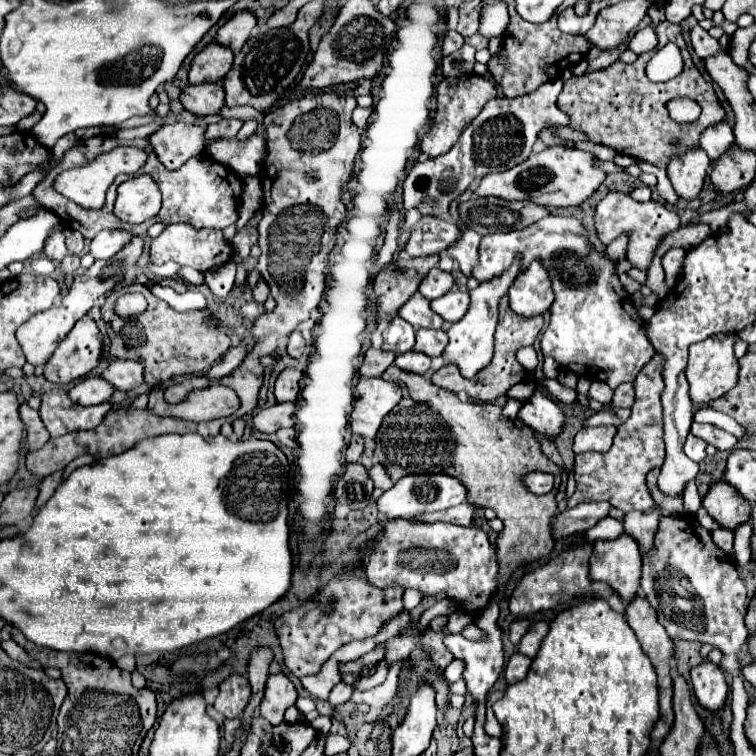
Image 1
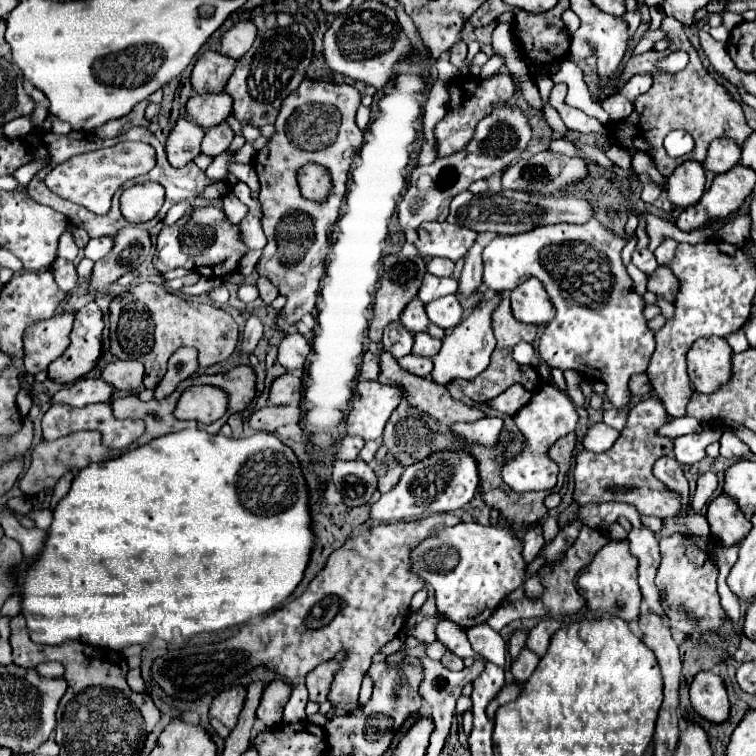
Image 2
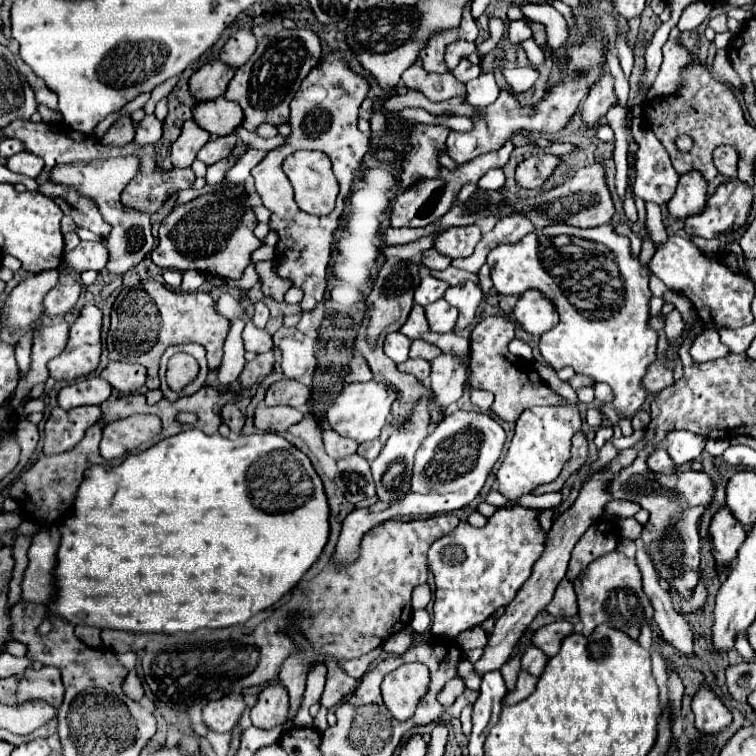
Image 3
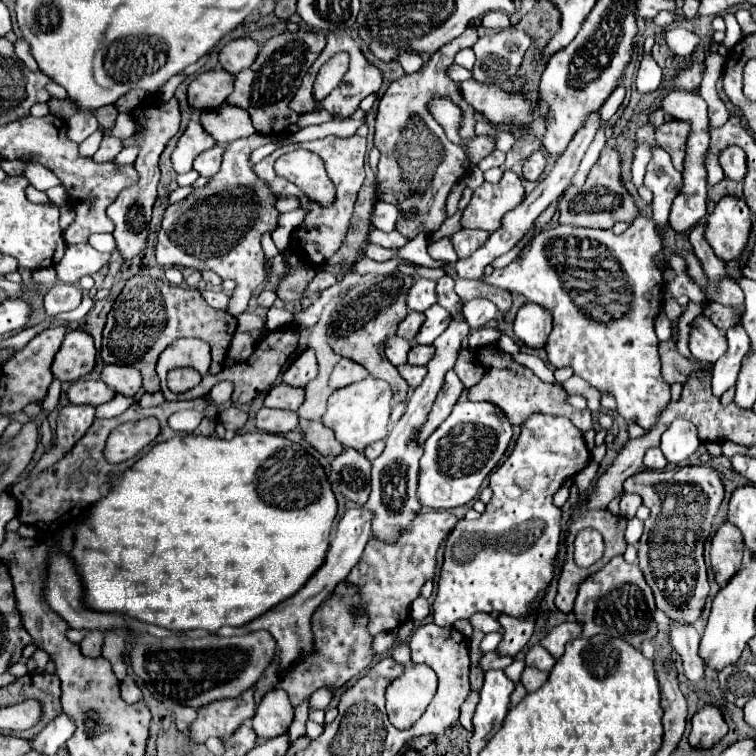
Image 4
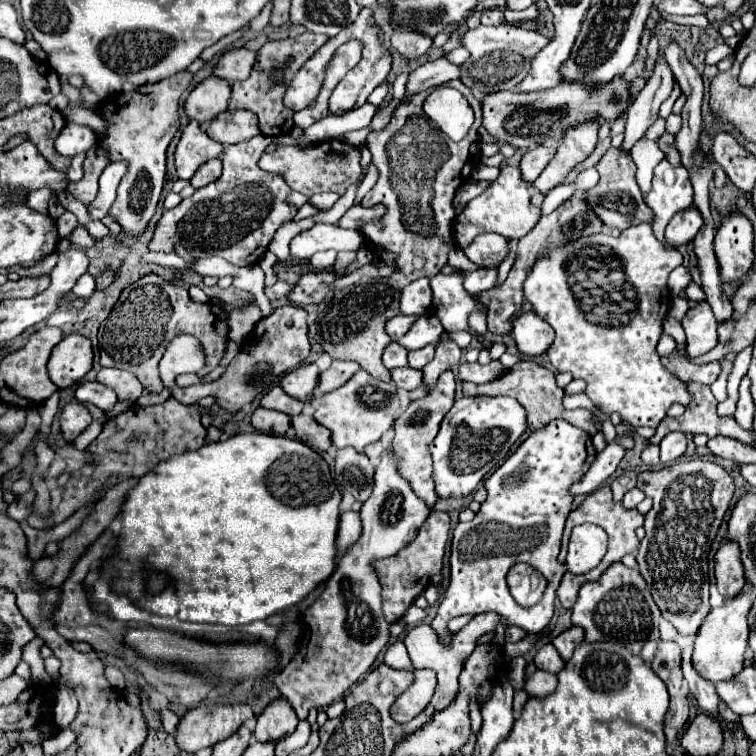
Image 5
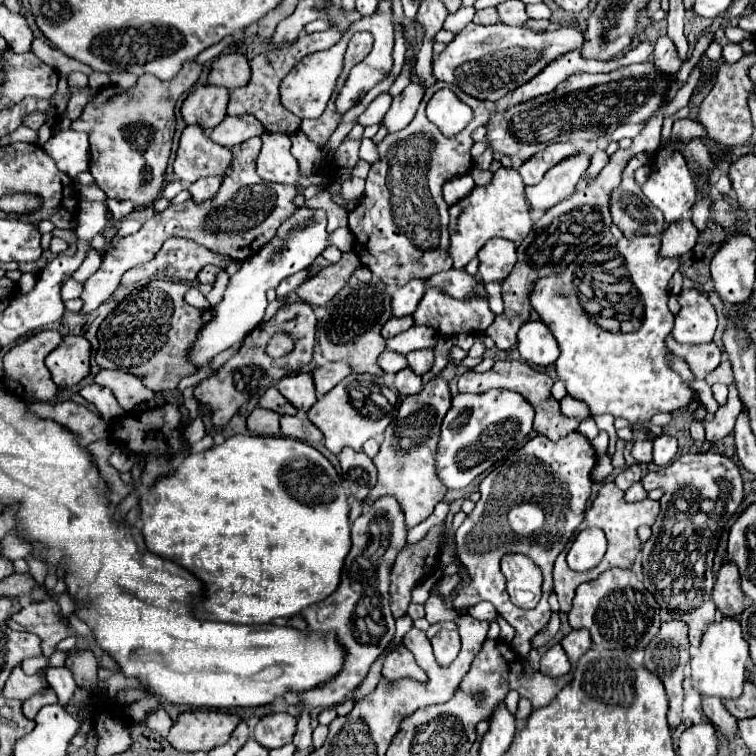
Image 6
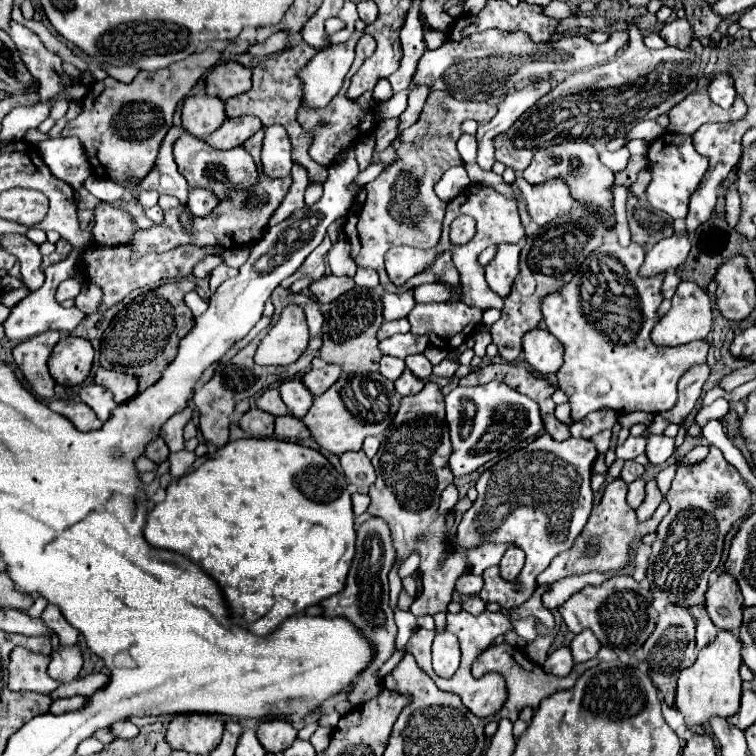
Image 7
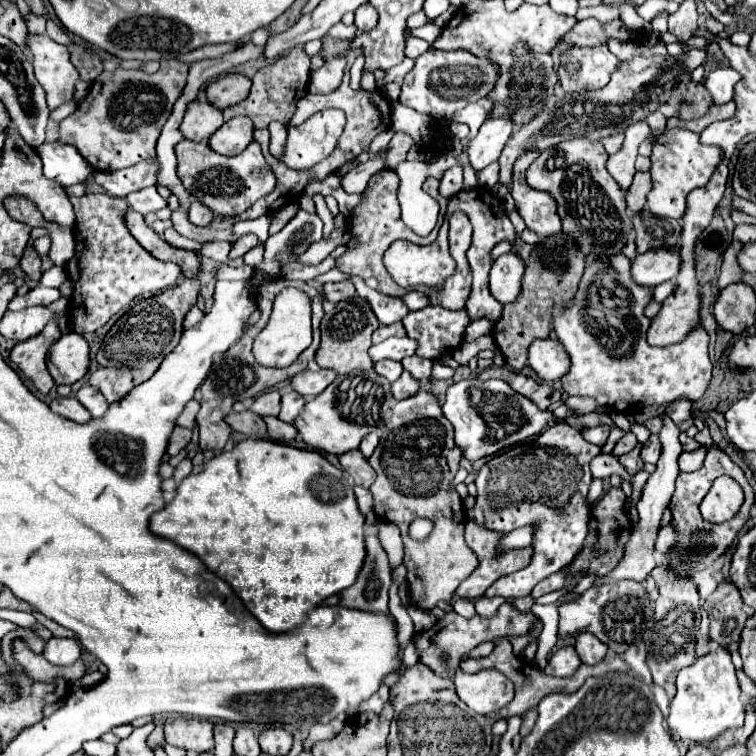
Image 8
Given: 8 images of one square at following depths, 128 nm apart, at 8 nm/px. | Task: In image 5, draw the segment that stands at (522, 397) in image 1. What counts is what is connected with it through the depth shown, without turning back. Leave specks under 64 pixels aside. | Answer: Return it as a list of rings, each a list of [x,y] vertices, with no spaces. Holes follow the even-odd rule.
[[[398,314],[398,316],[394,316],[392,320],[386,322],[386,334],[396,342],[410,330],[412,322],[416,322],[416,318],[408,318],[404,314]],[[466,362],[458,368],[458,378],[470,380],[470,382],[476,382],[476,384],[484,384],[484,382],[490,382],[490,380],[498,378],[502,372],[504,372],[504,366],[500,362],[490,362],[486,366]]]

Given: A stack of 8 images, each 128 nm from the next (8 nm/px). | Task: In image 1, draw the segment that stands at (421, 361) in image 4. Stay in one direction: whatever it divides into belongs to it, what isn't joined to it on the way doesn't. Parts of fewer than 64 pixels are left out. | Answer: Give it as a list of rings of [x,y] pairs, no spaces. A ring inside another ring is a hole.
[[[426,328],[416,330],[416,344],[414,344],[416,352],[434,358],[444,352],[446,344],[448,344],[448,336],[444,330],[426,330]]]

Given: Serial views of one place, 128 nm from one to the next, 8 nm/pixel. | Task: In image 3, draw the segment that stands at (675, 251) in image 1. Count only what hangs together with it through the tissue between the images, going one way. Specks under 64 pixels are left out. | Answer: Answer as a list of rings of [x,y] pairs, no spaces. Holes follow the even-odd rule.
[[[646,202],[646,224],[648,224],[648,234],[654,242],[654,246],[660,246],[666,242],[668,234],[662,226],[662,218],[660,218],[660,206],[654,202]]]

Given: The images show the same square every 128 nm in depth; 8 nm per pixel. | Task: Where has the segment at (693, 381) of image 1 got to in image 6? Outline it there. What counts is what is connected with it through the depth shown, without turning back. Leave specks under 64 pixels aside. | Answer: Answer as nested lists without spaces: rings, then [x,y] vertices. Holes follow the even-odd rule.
[[[682,288],[680,312],[674,316],[672,336],[676,342],[704,344],[712,342],[716,332],[716,312],[708,298],[698,288]]]

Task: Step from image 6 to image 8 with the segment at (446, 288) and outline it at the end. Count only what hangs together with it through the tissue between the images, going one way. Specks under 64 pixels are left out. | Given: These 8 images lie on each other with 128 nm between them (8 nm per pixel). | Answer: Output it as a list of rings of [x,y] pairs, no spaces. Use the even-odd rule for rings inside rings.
[[[412,290],[412,292],[406,292],[404,296],[402,296],[402,300],[404,300],[404,304],[414,312],[414,310],[420,310],[420,308],[426,308],[430,302],[428,302],[428,298],[422,294],[422,292],[416,292],[416,290]]]

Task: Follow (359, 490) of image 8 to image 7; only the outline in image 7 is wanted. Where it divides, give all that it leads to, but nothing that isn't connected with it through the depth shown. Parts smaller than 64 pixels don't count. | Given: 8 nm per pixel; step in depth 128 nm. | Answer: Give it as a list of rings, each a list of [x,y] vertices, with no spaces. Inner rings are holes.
[[[354,492],[354,494],[352,494],[352,504],[354,504],[354,514],[360,516],[360,514],[364,514],[364,510],[368,508],[370,496],[368,496],[368,494],[360,494],[360,492]]]

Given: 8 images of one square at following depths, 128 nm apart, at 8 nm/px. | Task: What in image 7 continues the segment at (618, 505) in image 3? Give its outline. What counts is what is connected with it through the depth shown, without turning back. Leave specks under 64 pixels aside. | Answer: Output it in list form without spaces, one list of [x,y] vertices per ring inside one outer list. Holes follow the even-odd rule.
[[[636,478],[634,482],[628,484],[628,498],[626,498],[626,502],[628,502],[630,508],[636,510],[644,502],[644,498],[646,498],[644,486],[646,486],[646,482],[642,478]]]

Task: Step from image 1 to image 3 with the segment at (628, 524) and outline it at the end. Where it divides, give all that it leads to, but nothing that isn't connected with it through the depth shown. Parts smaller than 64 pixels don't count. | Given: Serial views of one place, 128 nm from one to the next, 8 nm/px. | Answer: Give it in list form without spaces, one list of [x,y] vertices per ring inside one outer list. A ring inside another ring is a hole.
[[[638,550],[636,562],[642,572],[644,580],[644,592],[652,600],[654,606],[654,622],[662,630],[662,638],[672,644],[680,654],[686,658],[694,658],[694,630],[692,626],[674,610],[670,594],[664,592],[656,578],[656,568],[652,568],[652,560],[648,558],[648,552]]]

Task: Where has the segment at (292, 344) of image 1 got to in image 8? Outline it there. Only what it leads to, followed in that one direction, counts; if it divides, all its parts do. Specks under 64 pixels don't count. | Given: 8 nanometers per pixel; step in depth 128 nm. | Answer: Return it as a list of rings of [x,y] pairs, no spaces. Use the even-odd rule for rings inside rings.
[[[294,390],[286,392],[286,394],[282,396],[282,408],[280,408],[280,414],[278,414],[278,418],[280,418],[282,422],[288,422],[288,424],[292,424],[292,422],[294,422],[294,418],[296,418],[296,416],[300,414],[300,410],[304,408],[304,404],[306,404],[304,396],[296,394]]]

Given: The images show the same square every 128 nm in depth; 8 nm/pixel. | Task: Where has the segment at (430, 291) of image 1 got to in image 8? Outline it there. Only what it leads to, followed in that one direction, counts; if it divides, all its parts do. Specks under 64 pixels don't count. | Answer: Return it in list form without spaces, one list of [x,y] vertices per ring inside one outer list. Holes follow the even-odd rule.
[[[351,276],[350,280],[356,284],[356,290],[358,290],[358,296],[368,300],[370,306],[372,306],[372,312],[376,314],[378,322],[388,326],[388,324],[394,324],[394,322],[400,322],[410,310],[408,306],[404,306],[404,302],[400,298],[388,298],[384,294],[380,294],[378,290],[372,290],[364,284],[362,278],[358,276]]]

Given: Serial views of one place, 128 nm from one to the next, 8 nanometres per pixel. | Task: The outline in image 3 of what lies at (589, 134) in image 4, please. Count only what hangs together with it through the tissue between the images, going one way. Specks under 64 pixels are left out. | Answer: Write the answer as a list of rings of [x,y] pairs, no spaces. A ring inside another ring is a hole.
[[[606,74],[600,82],[596,82],[596,86],[592,86],[588,98],[582,104],[582,126],[586,130],[590,128],[598,128],[600,120],[604,118],[604,114],[616,106],[616,94],[614,94],[614,80],[610,74]],[[514,212],[510,216],[504,216],[498,220],[498,224],[488,234],[482,236],[482,240],[478,242],[472,256],[456,258],[456,260],[452,260],[452,266],[468,270],[468,272],[478,272],[486,264],[486,256],[492,248],[496,248],[500,244],[516,244],[532,230],[536,230],[534,224],[522,212]]]

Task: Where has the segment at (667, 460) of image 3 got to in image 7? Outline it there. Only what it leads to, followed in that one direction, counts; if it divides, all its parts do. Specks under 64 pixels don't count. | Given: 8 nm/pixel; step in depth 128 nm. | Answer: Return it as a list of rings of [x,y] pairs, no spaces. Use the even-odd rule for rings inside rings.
[[[628,436],[626,442],[616,448],[616,456],[622,458],[622,460],[630,460],[630,458],[636,458],[636,456],[644,454],[644,448],[646,448],[646,438]]]

